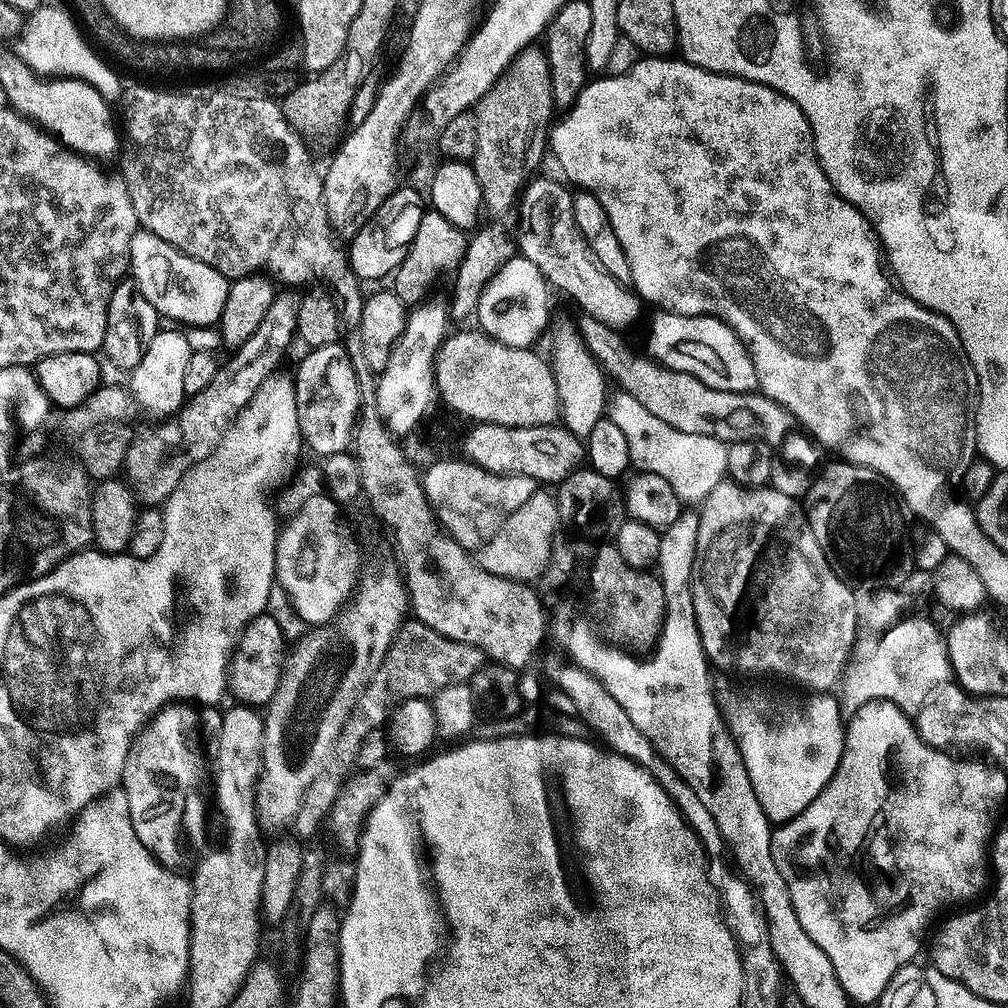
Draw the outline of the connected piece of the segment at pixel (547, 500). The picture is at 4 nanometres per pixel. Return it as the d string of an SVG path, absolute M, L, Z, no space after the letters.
M537 490L530 502L514 513L502 526L502 530L498 530L496 537L484 545L478 560L487 572L529 586L535 585L535 580L545 579L552 547L558 539L559 532L556 531L562 527L557 497L548 492L551 491Z

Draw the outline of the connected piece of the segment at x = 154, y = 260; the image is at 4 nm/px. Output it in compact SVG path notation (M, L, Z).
M140 230L130 246L130 272L140 272L140 281L136 284L144 284L142 292L148 292L148 299L155 310L164 308L165 321L170 322L173 316L180 316L177 325L204 330L204 312L222 312L220 305L226 306L224 282L227 278L205 262L188 257L169 242L160 244L161 241L154 234Z

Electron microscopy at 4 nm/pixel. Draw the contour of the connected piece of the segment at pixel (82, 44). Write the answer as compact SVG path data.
M60 8L38 9L25 23L24 33L15 41L15 53L25 60L29 67L45 77L61 76L69 80L81 80L94 86L94 90L98 90L98 94L102 94L104 100L119 101L122 91L119 74L107 64L109 61L103 55L98 54L97 49L89 43L85 33L78 27L73 13L65 11L63 12Z

